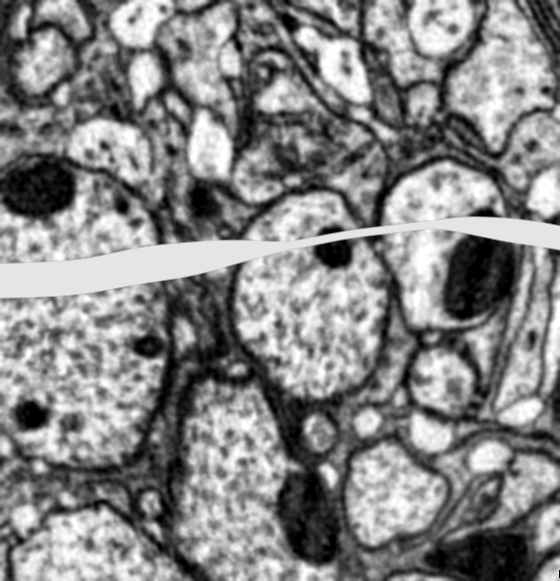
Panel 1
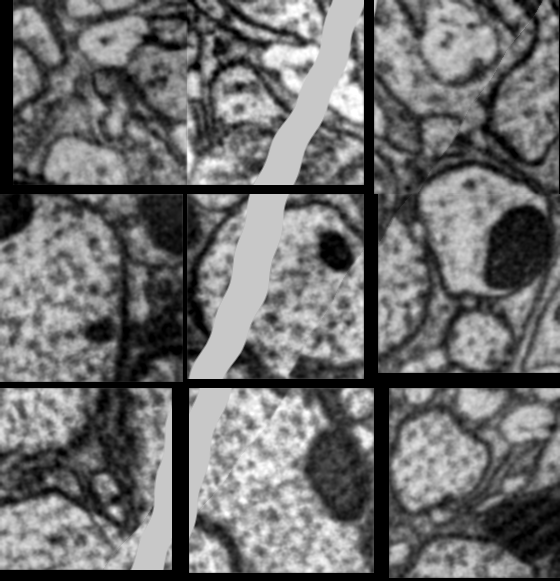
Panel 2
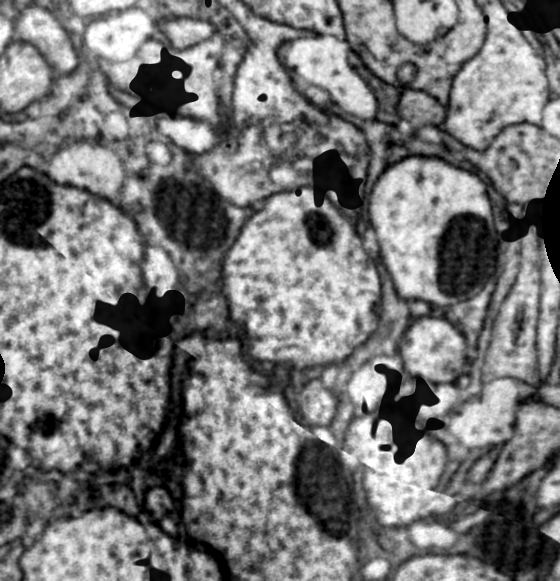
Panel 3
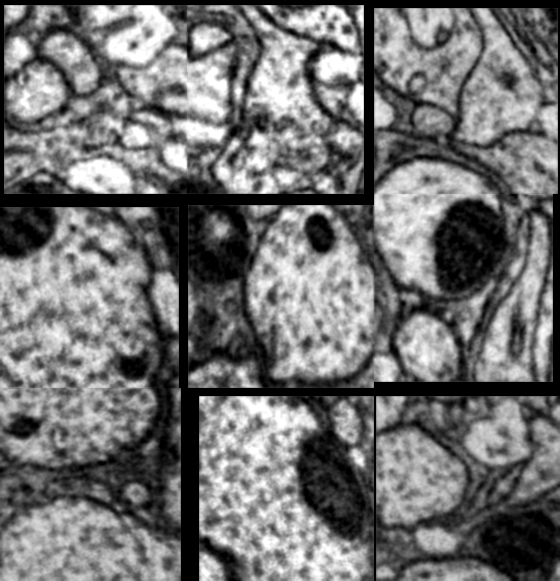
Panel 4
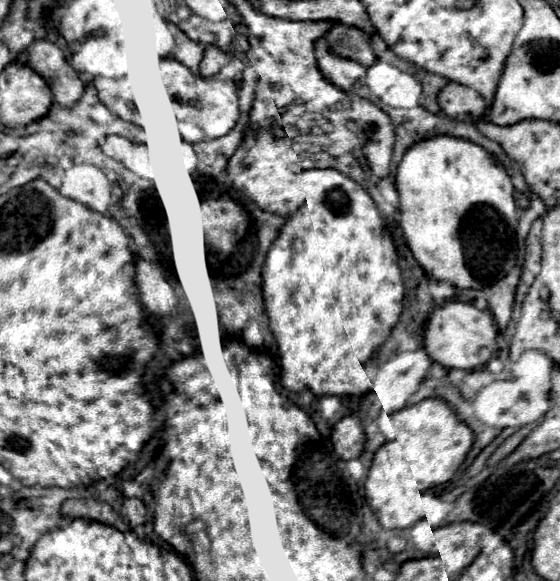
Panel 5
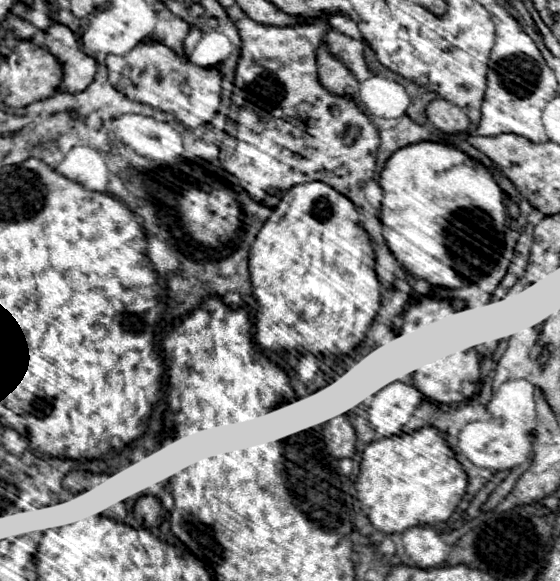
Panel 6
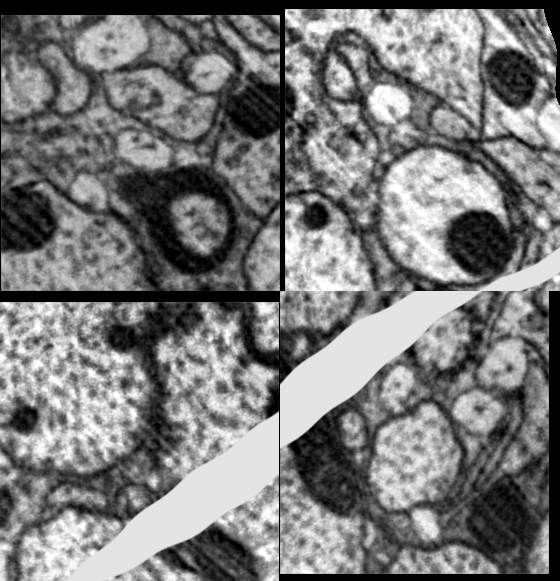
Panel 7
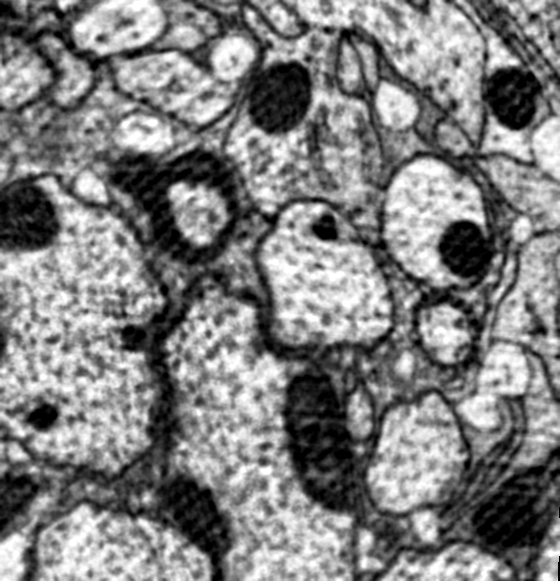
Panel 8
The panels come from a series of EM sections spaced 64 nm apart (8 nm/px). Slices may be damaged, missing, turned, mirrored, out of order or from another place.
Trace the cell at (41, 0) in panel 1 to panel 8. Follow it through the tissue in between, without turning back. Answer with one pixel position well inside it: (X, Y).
(75, 81)

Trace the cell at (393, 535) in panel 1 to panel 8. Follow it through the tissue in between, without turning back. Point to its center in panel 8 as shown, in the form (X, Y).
(418, 454)

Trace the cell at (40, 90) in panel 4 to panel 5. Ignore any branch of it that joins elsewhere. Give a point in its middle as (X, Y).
(20, 95)

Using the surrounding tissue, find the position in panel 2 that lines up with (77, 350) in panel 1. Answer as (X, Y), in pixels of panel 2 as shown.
(36, 339)

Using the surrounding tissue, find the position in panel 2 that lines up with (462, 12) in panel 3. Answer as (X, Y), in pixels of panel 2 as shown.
(499, 42)

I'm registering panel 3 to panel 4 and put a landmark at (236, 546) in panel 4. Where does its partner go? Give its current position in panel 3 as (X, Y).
(229, 540)

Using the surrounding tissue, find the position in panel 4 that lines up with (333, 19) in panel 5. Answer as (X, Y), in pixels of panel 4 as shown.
(331, 42)

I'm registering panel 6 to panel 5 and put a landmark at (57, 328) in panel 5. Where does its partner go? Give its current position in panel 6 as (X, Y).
(82, 283)

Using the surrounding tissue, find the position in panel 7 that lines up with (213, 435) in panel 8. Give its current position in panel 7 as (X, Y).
(204, 433)

